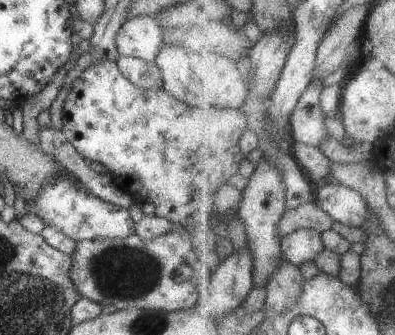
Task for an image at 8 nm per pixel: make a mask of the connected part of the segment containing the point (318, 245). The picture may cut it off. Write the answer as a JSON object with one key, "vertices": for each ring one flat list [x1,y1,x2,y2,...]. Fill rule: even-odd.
{"vertices":[[315,228,299,229,284,236,283,240,285,258,300,267,307,262,316,262,326,248,323,233]]}

